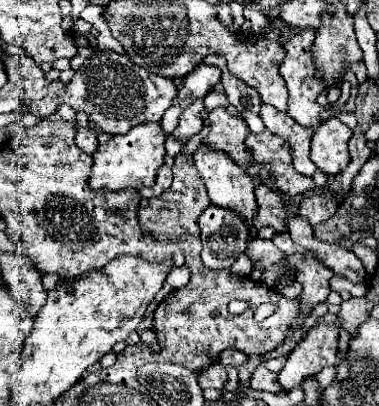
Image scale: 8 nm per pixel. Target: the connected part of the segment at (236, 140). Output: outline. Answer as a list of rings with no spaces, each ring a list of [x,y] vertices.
[[[218,107],[208,111],[208,125],[210,133],[206,135],[204,143],[208,143],[216,151],[224,151],[242,169],[248,169],[250,159],[244,147],[244,139],[250,133],[250,129],[246,121],[242,117],[232,117],[226,109]]]

